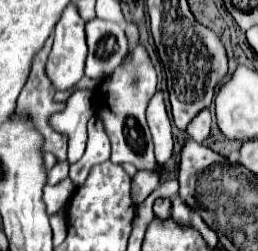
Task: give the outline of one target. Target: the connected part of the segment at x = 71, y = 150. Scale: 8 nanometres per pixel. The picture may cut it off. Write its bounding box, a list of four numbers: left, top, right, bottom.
[54,88,94,164]

